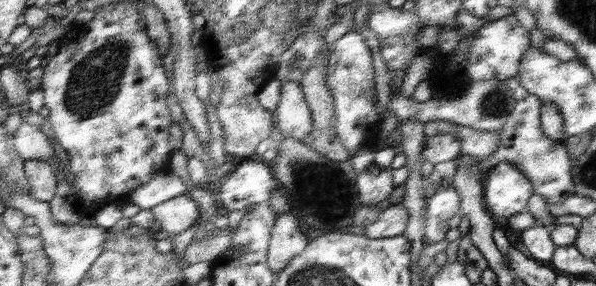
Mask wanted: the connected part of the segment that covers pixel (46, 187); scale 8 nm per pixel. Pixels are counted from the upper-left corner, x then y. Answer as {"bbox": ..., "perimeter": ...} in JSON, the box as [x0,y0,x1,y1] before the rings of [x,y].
{"bbox":[24,160,57,202],"perimeter":[[[27,160],[24,164],[24,173],[31,186],[31,195],[34,199],[47,202],[55,196],[57,178],[51,163]]]}

